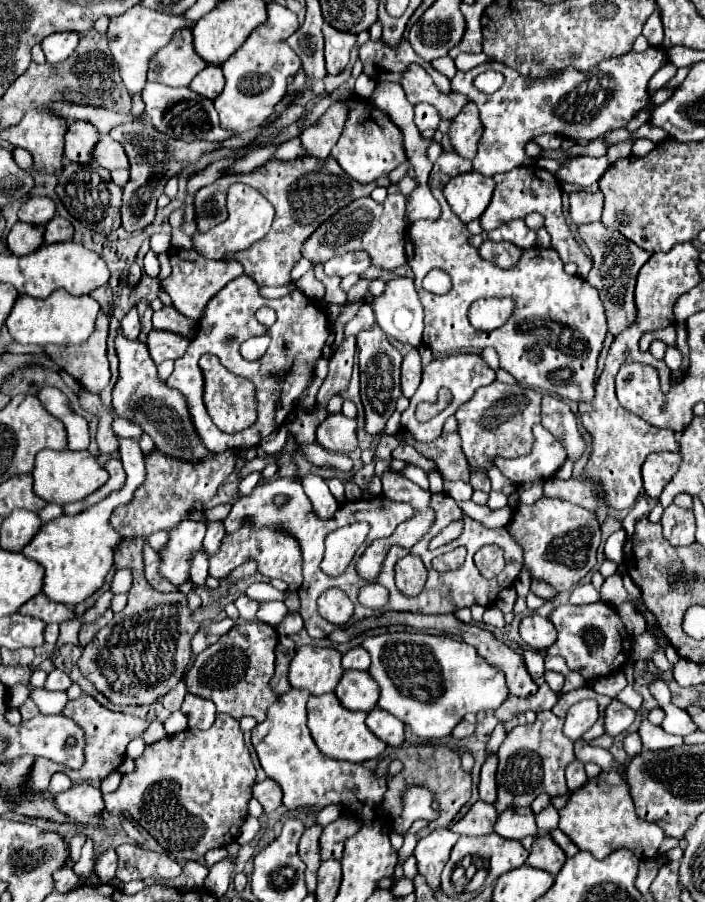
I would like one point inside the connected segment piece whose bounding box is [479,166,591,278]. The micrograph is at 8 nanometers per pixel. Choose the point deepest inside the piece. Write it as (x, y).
(527, 189)

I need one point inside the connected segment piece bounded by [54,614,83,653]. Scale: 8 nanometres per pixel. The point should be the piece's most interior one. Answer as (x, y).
(69, 630)

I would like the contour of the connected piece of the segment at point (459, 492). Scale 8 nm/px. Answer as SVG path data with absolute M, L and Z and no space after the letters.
M445 482L445 494L449 494L455 502L467 502L473 496L473 488L467 482Z

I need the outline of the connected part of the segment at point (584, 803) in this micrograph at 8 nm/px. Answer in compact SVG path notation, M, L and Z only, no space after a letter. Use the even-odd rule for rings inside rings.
M615 772L605 774L601 784L597 780L589 780L585 786L571 792L567 804L559 810L559 816L559 828L579 850L587 850L595 858L605 858L611 850L621 846L633 850L637 858L657 858L681 844L681 840L669 838L655 822L645 822L635 814L629 786Z

